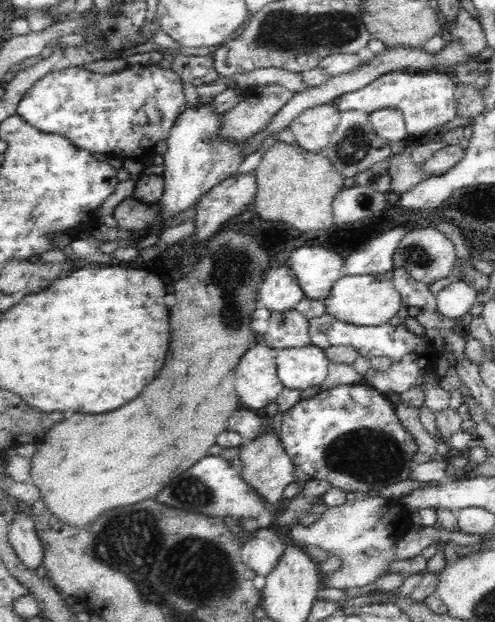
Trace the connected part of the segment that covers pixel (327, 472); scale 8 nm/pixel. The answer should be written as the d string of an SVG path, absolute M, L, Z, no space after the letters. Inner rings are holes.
M368 383L339 385L301 399L300 403L283 413L280 436L295 466L300 467L308 477L322 479L330 483L332 488L342 489L346 493L376 492L409 479L416 464L414 456L419 451L414 437L400 424L386 394L374 386L368 386Z

